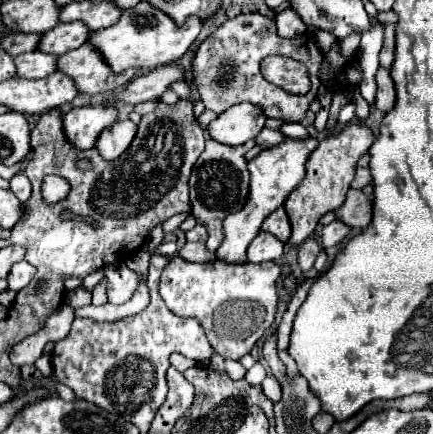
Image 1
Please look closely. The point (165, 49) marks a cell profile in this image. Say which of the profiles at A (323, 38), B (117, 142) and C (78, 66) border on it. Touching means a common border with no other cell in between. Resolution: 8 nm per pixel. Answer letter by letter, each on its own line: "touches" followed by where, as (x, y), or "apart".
A: apart
B: apart
C: touches (106, 64)

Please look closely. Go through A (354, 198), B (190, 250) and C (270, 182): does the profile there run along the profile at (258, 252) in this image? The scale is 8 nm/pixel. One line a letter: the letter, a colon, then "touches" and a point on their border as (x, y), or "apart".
A: apart
B: apart
C: touches (249, 245)

